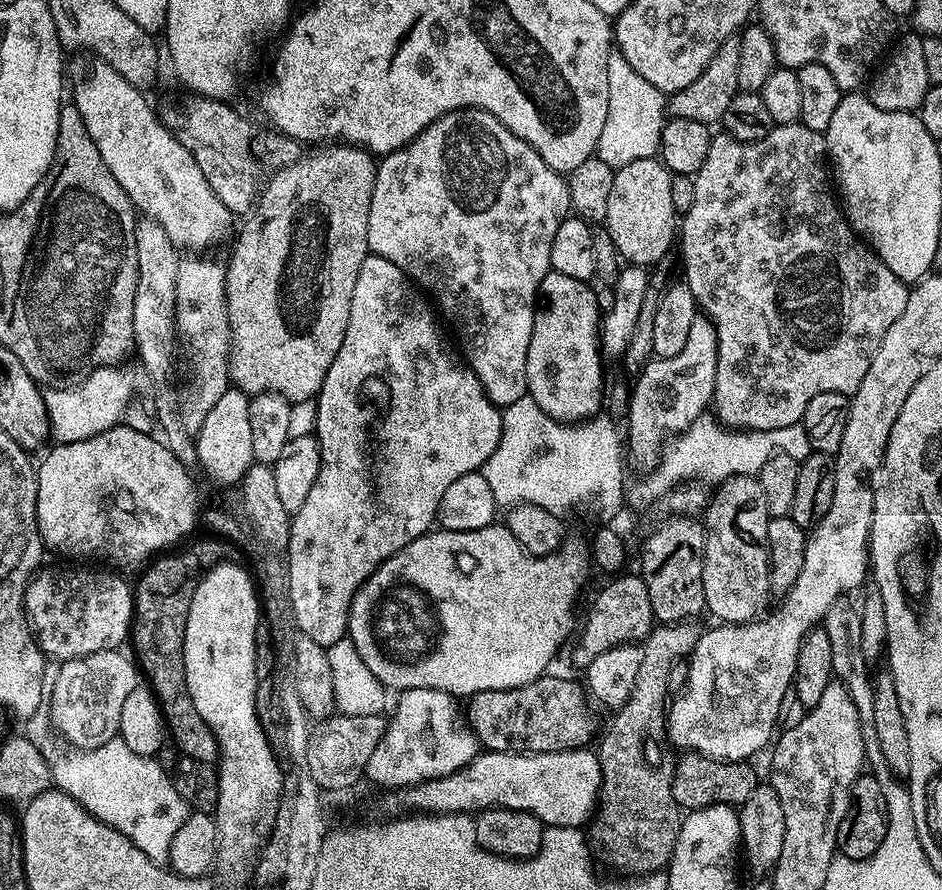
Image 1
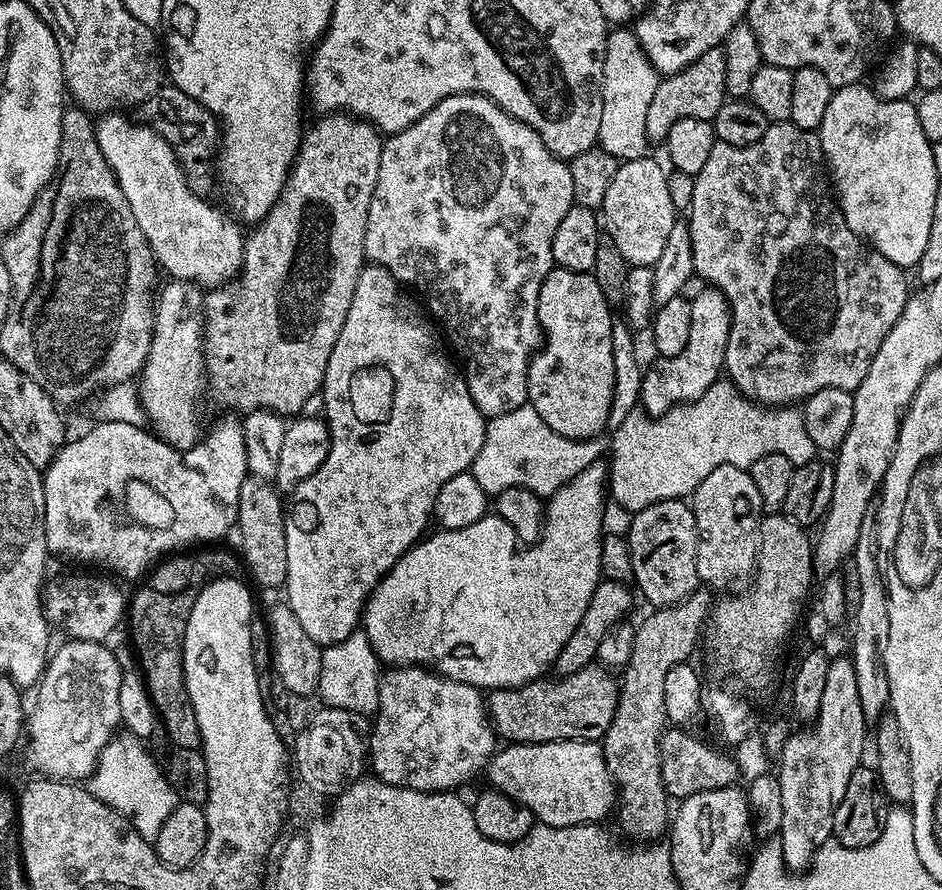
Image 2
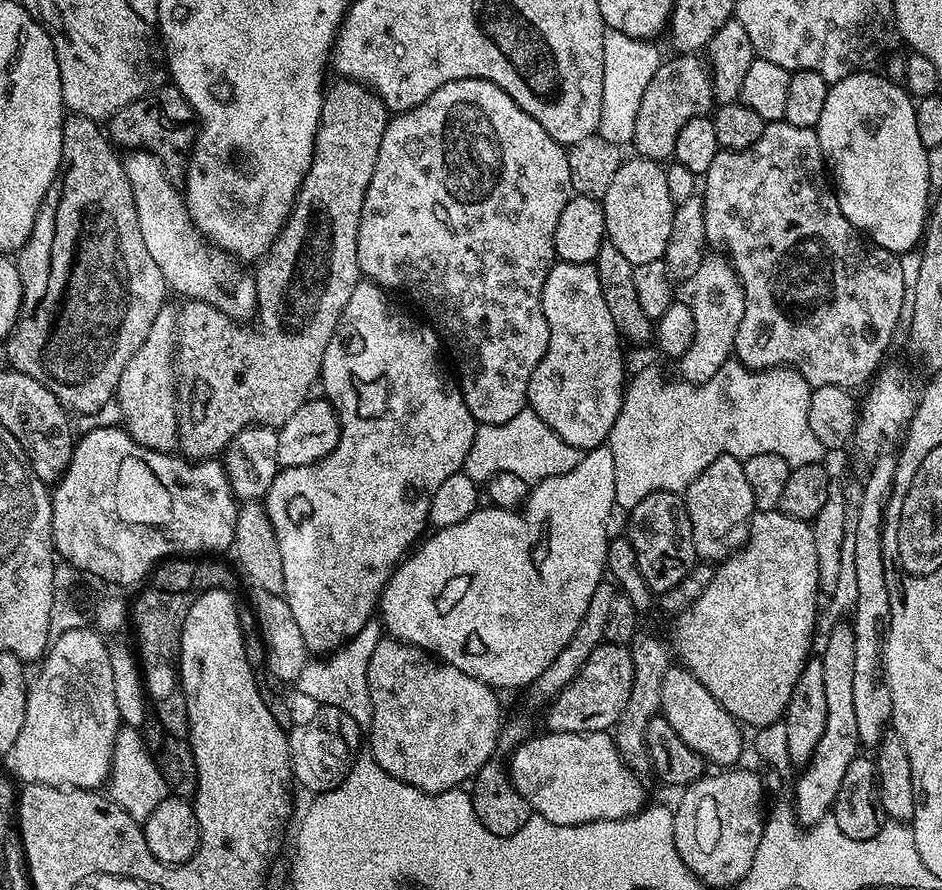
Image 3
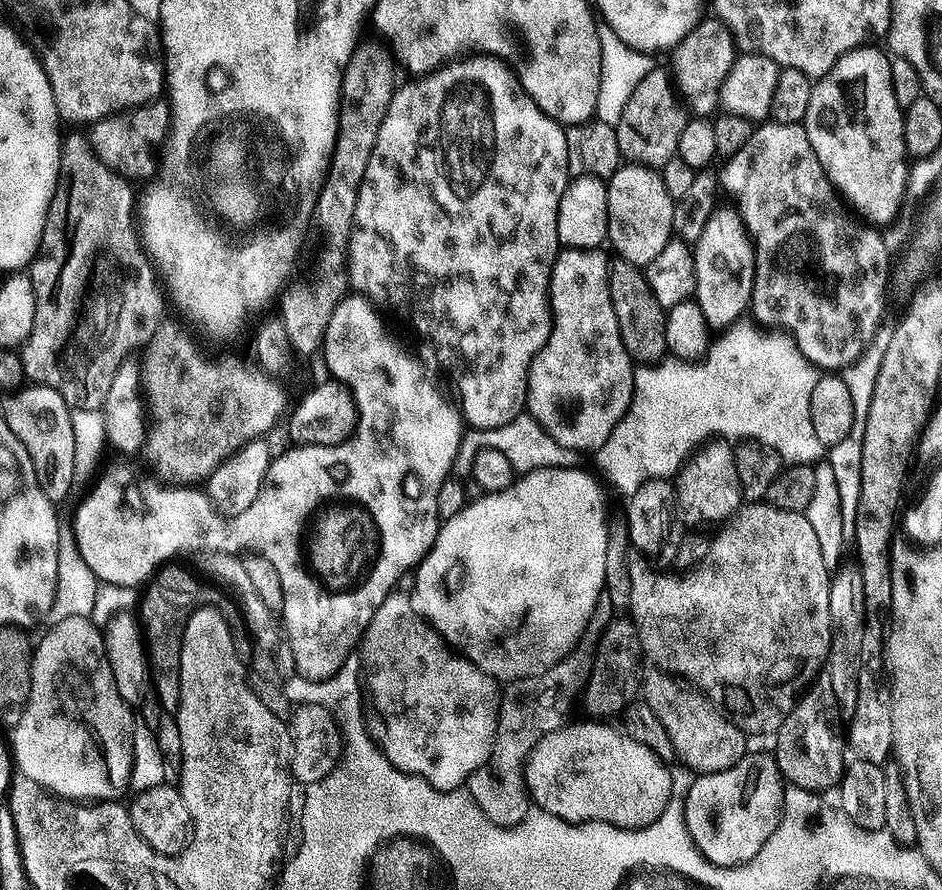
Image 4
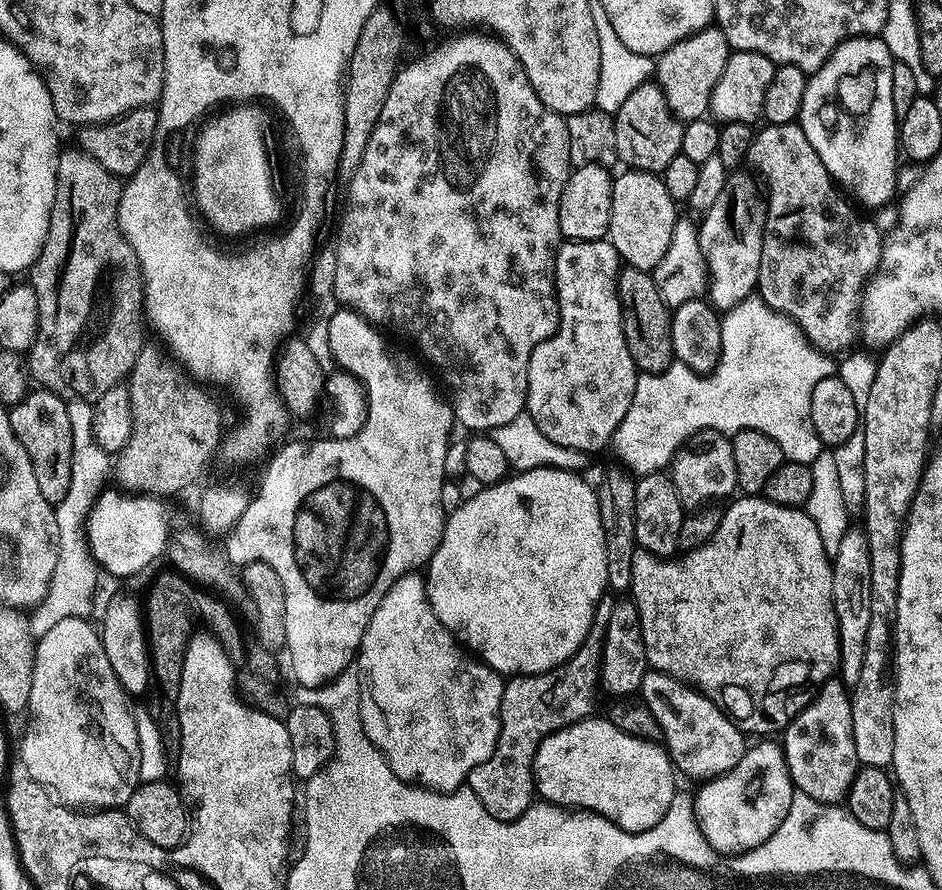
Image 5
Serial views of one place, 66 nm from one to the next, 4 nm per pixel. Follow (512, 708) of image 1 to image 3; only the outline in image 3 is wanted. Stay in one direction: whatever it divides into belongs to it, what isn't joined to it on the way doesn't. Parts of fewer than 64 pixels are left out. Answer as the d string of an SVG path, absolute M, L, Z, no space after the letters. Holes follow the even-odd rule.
M601 643L591 652L579 674L547 705L547 731L594 733L613 729L629 702L633 674L633 658L627 645Z

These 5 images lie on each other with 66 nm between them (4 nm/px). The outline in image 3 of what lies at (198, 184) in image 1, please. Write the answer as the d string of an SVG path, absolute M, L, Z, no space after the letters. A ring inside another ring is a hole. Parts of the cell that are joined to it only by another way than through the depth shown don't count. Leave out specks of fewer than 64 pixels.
M132 150L123 161L134 194L134 206L138 210L142 242L146 242L146 256L158 262L158 270L162 270L162 278L170 285L171 291L181 292L184 298L216 298L212 296L232 296L235 292L251 297L254 284L251 279L244 280L240 273L241 261L224 250L217 250L211 243L204 244L205 237L197 227L185 197L183 200L168 181L160 157L151 152Z

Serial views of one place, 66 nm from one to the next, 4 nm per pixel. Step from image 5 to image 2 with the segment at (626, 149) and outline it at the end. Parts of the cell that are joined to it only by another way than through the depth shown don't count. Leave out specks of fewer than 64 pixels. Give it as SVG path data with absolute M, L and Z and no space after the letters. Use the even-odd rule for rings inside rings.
M723 47L706 50L702 58L698 58L681 72L676 72L673 76L664 76L658 90L654 90L650 110L646 110L646 134L649 141L663 142L670 134L670 126L674 126L678 118L702 118L711 121L724 104L727 90Z

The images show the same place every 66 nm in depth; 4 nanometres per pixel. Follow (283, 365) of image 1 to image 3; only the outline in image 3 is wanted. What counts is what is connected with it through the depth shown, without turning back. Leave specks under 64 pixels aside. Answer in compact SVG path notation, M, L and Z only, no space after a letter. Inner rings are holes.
M336 82L327 89L324 97L324 104L320 107L320 128L316 132L316 145L312 155L312 164L308 167L308 172L304 175L304 184L300 187L300 193L292 204L292 212L288 215L288 220L284 223L283 230L276 235L275 242L268 255L259 261L256 276L254 275L254 301L260 307L260 321L256 328L247 328L244 324L239 324L236 320L231 320L220 308L215 308L215 303L204 298L192 298L176 312L176 347L174 349L174 368L179 373L178 380L188 384L188 412L181 411L178 416L178 448L189 461L206 460L216 458L221 455L231 445L233 438L239 434L243 428L252 425L268 425L273 429L279 429L281 424L295 421L296 411L302 405L308 403L313 395L312 387L320 380L320 367L322 358L326 354L326 345L330 343L330 338L340 321L342 310L346 310L346 302L350 302L350 294L354 294L354 286L362 279L360 263L358 262L358 226L362 218L362 202L366 198L366 190L370 186L370 178L374 178L374 162L378 162L378 146L382 146L382 134L386 130L390 119L388 107L384 101L372 91L365 88L363 84L355 82Z

